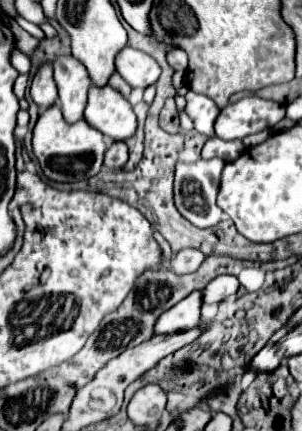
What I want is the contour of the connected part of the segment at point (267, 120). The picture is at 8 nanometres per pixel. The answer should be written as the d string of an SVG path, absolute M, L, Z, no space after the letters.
M242 97L236 103L226 105L216 123L214 131L222 139L244 139L246 135L272 129L282 121L286 109L274 101L260 97Z

